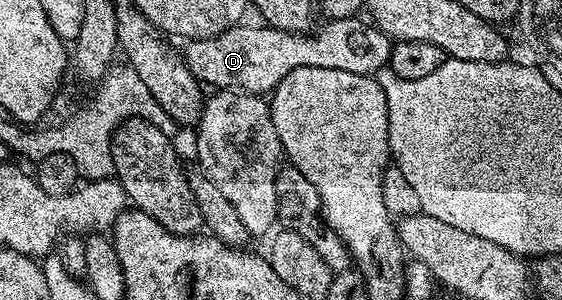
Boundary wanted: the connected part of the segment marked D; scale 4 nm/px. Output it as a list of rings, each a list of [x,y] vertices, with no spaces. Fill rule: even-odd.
[[[357,16],[334,18],[326,21],[321,31],[304,34],[292,34],[264,24],[238,24],[214,38],[190,41],[183,50],[183,57],[198,83],[217,90],[239,90],[258,96],[268,95],[287,72],[304,66],[339,68],[343,72],[373,76],[388,67],[391,40],[376,26],[359,19]]]

